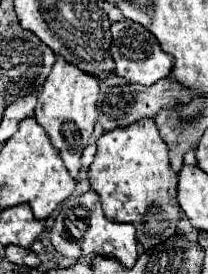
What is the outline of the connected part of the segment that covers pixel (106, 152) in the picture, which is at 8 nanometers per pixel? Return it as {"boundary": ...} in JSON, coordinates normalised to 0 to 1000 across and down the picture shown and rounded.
{"boundary":[[[707,427],[543,478],[505,478],[466,507],[457,588],[428,624],[438,690],[476,704],[495,777],[534,807],[601,807],[649,821],[659,880],[697,880],[697,821],[736,763],[813,763],[851,726],[851,639],[813,602],[813,536],[774,507],[745,434]]]}

